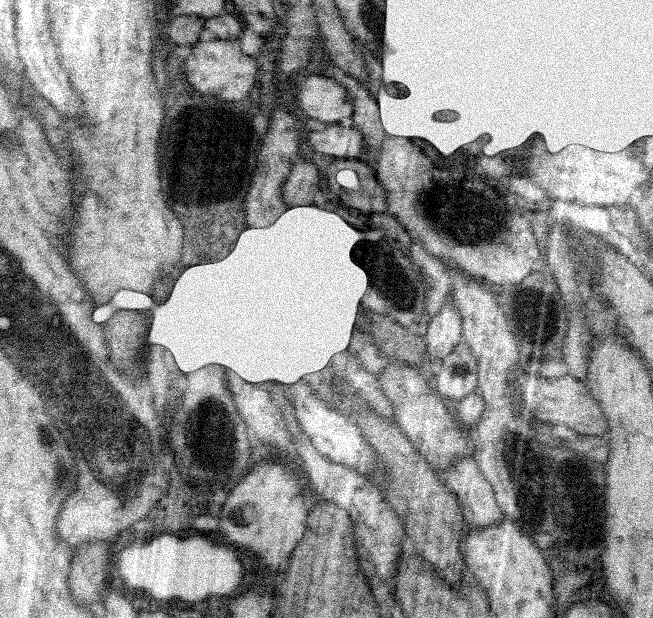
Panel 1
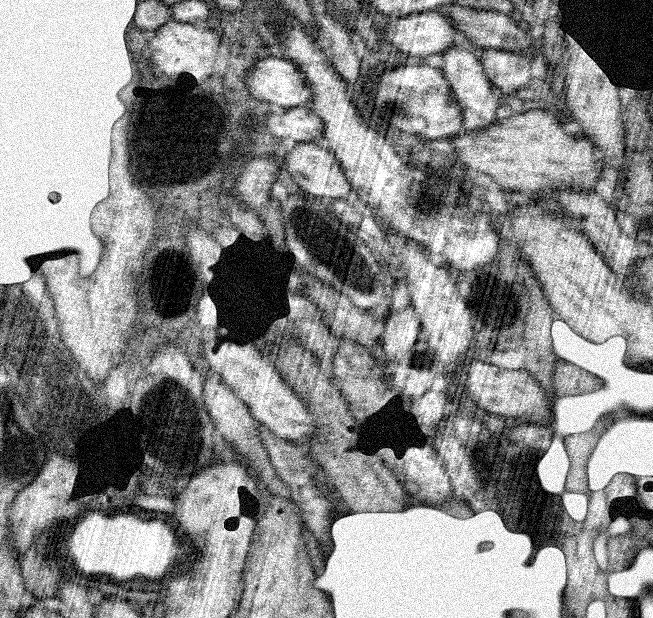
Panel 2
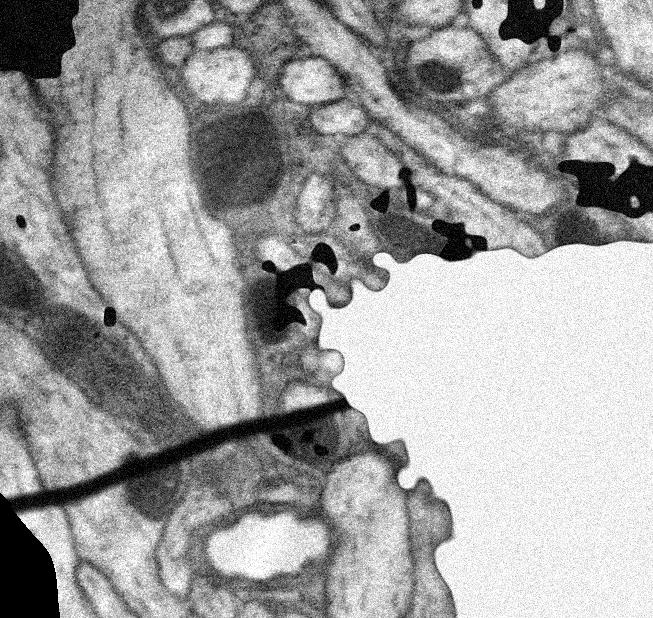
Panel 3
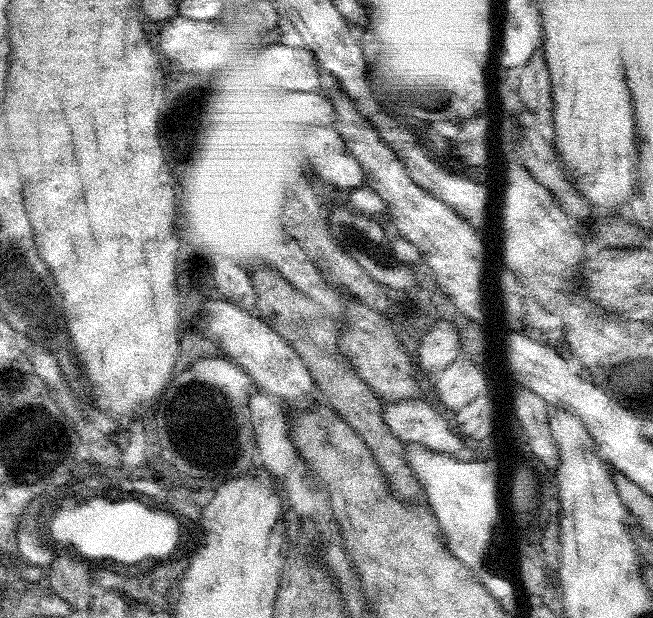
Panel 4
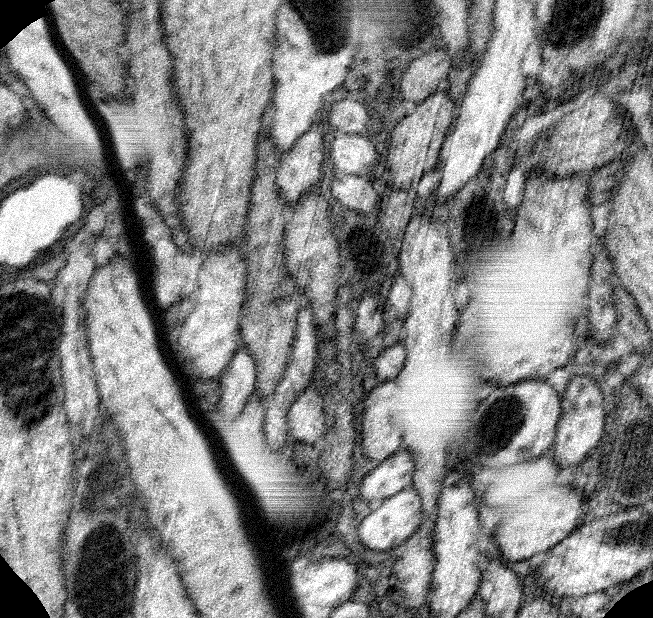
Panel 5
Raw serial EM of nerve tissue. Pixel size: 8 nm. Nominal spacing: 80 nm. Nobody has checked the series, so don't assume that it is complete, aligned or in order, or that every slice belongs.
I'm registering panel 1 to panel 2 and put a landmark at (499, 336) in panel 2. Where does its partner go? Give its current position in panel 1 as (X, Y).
(537, 344)

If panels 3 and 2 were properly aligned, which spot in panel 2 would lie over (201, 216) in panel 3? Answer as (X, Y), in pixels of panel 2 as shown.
(127, 181)

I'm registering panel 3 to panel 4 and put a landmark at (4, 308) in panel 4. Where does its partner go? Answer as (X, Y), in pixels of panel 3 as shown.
(93, 389)

